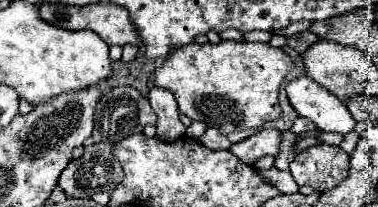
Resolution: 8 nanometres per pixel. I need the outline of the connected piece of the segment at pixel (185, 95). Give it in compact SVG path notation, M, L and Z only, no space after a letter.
M190 43L176 49L162 67L156 67L154 83L176 95L180 113L208 127L218 127L222 135L230 135L234 131L262 127L282 117L278 91L290 69L294 69L292 59L270 43Z

